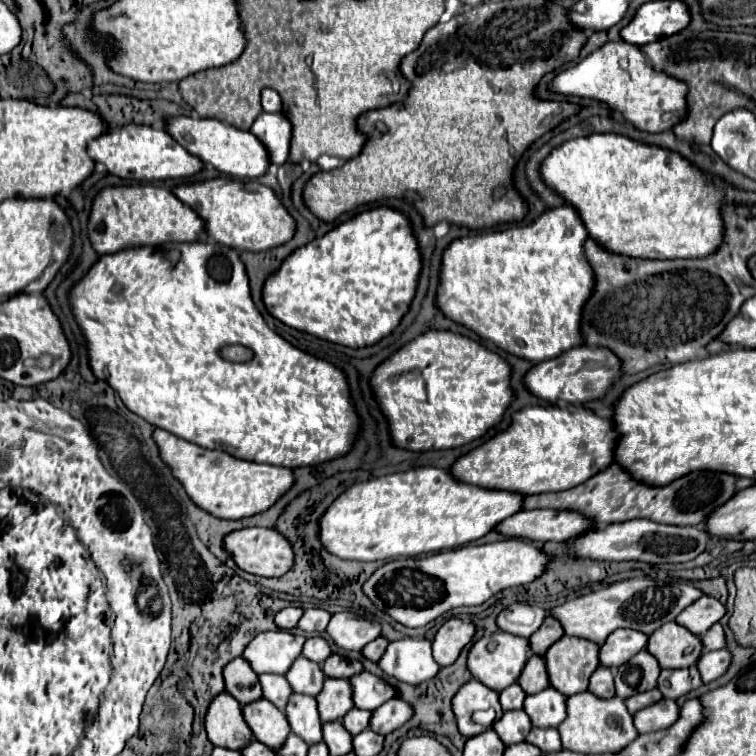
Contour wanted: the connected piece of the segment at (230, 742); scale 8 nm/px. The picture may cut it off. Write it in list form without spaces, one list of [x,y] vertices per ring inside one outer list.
[[[227,692],[213,698],[205,716],[205,730],[215,746],[231,750],[241,750],[253,740],[253,732],[243,720],[241,704]]]

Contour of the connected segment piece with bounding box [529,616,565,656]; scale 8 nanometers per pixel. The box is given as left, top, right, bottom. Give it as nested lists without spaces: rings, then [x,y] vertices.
[[[547,616],[547,620],[543,622],[543,628],[539,628],[539,630],[535,632],[535,636],[529,638],[533,652],[543,656],[545,650],[547,650],[551,644],[555,644],[563,634],[565,634],[565,632],[563,632],[563,626],[559,624],[559,620],[555,620],[553,616]]]

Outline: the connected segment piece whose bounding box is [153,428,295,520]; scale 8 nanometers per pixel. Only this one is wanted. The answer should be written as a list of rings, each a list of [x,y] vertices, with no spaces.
[[[159,428],[153,432],[153,438],[161,450],[163,462],[173,468],[173,476],[181,480],[189,498],[199,508],[207,510],[217,518],[241,520],[261,514],[269,510],[295,484],[295,474],[289,468],[239,460],[221,450],[205,450]]]

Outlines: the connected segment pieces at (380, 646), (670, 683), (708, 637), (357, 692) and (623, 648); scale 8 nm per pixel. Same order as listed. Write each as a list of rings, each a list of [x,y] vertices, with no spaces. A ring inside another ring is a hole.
[[[383,636],[375,638],[371,644],[367,644],[367,646],[363,648],[363,654],[365,654],[365,658],[369,658],[369,660],[377,662],[377,660],[383,656],[383,652],[385,652],[387,644],[389,644],[389,640],[387,640],[387,638],[383,638]]]
[[[691,666],[691,668],[681,668],[681,670],[661,670],[657,688],[663,692],[663,698],[677,700],[679,696],[699,688],[701,684],[703,682],[701,682],[697,666]]]
[[[715,624],[707,630],[707,634],[703,634],[703,652],[709,652],[709,650],[721,650],[727,646],[727,640],[725,640],[725,632],[723,632],[723,626],[721,624]]]
[[[361,672],[359,676],[349,678],[351,686],[353,686],[353,702],[355,708],[363,708],[363,710],[375,710],[381,704],[385,704],[387,700],[397,696],[397,690],[387,684],[383,678],[371,674],[371,672]]]
[[[615,630],[601,646],[599,660],[607,668],[617,668],[647,646],[647,634],[635,630]]]

